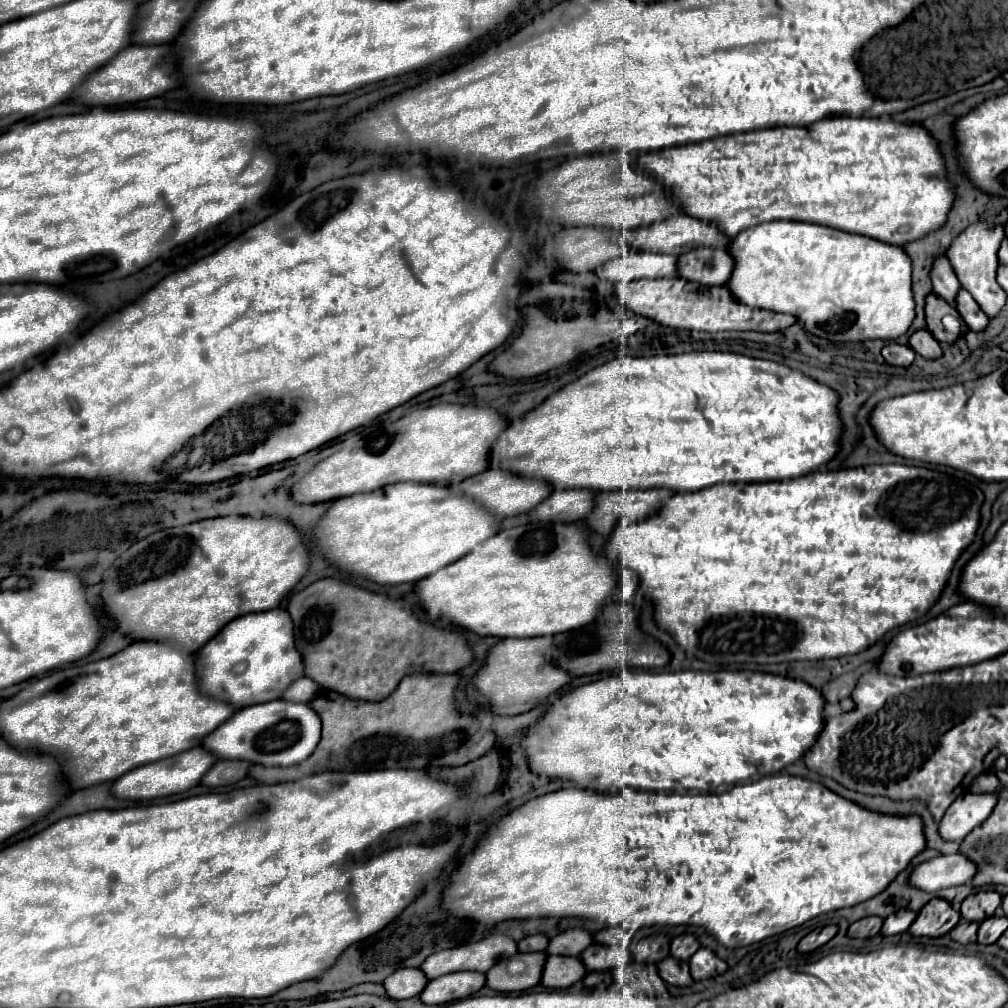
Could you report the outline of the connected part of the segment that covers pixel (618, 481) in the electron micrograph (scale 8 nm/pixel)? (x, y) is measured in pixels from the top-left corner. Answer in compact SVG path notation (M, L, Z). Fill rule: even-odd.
M689 352L689 354L677 354L677 356L651 356L651 358L619 356L595 370L589 370L579 380L575 380L575 382L567 384L565 388L561 388L559 392L551 394L541 406L523 414L519 420L515 420L507 428L507 432L499 438L499 442L495 444L491 466L505 468L505 470L529 476L529 478L541 478L559 490L565 490L565 488L593 488L593 490L671 488L677 492L695 492L695 490L715 486L719 482L769 482L769 480L797 478L797 476L805 476L809 472L815 472L815 470L821 470L823 466L827 466L827 462L831 462L841 450L843 422L841 422L839 406L837 406L841 396L837 396L833 388L817 382L815 378L811 378L799 370L791 372L793 368L789 368L785 364L779 364L773 360L751 358L751 356L741 358L741 356L745 356L745 354Z

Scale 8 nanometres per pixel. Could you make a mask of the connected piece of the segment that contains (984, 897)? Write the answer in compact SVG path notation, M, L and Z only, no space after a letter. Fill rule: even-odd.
M979 890L967 896L961 904L961 916L963 920L971 922L983 922L985 918L993 916L997 908L1001 906L1001 894L995 890Z

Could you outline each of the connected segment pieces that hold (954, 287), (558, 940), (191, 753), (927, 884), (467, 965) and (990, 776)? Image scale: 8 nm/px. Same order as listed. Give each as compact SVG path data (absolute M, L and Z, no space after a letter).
M937 258L937 262L933 264L933 288L935 292L949 304L955 304L957 294L961 290L961 284L957 280L957 276L953 274L953 268L949 264L947 258Z
M571 928L555 938L551 938L547 954L561 954L561 956L579 956L587 946L593 944L593 934L585 928Z
M197 746L193 750L185 750L185 754L175 754L173 758L157 760L157 762L139 766L135 770L129 770L121 778L117 778L117 782L113 782L111 792L117 798L127 798L127 800L137 800L137 802L165 798L171 794L181 794L181 792L187 792L193 786L197 786L201 782L201 778L207 774L209 766L213 766L213 762L217 762L217 758L213 758L213 754L205 754L205 750L201 750L201 746Z
M941 854L937 858L919 864L913 870L909 882L925 892L937 892L941 888L961 886L969 882L973 874L977 874L977 866L967 862L967 858L963 858L961 854L951 854L951 856Z
M491 934L479 942L469 942L457 948L439 950L431 954L421 970L429 980L459 970L487 972L497 960L517 954L517 942L505 934Z
M993 772L977 776L971 784L971 792L995 792L997 788L999 788L999 780Z

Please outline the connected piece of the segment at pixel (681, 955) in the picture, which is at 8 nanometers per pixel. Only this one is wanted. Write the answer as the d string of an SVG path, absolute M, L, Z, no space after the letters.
M689 932L679 934L671 940L671 956L677 960L683 960L683 962L687 962L699 948L701 948L699 940Z

